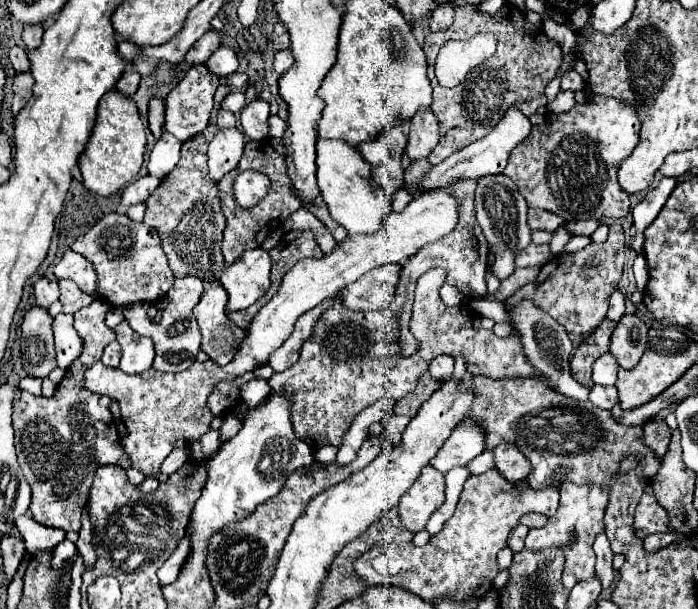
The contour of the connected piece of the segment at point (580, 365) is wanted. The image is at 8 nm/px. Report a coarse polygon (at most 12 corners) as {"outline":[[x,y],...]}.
{"outline":[[612,321],[590,333],[570,359],[572,377],[592,387],[592,365],[608,351]]}

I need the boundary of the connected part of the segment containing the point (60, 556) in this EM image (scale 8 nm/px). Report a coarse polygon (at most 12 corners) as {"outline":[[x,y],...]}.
{"outline":[[64,539],[56,545],[52,567],[60,569],[66,559],[74,557],[74,543]]}

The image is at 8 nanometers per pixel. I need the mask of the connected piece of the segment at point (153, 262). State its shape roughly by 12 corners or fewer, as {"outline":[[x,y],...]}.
{"outline":[[108,213],[72,251],[112,307],[154,303],[174,281],[158,231]]}

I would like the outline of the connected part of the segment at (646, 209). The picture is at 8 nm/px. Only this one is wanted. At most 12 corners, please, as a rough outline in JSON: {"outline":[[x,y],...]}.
{"outline":[[664,177],[632,209],[636,231],[644,233],[668,201],[676,179]]}

